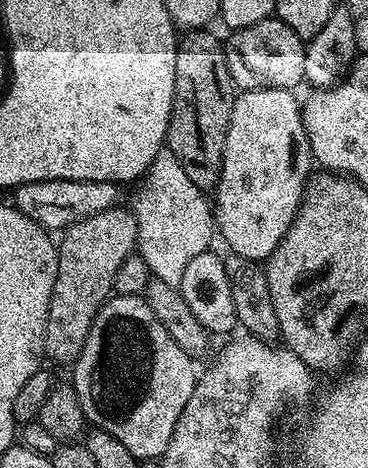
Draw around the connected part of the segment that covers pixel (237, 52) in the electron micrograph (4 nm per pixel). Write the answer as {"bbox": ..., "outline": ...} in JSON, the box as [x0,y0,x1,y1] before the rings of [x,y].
{"bbox":[223,16,305,91],"outline":[[[273,16],[258,24],[250,24],[250,28],[233,30],[227,36],[228,40],[226,38],[223,43],[226,66],[237,91],[266,88],[295,91],[296,85],[304,82],[305,39],[300,38],[298,32],[294,32],[294,28],[282,19]]]}

